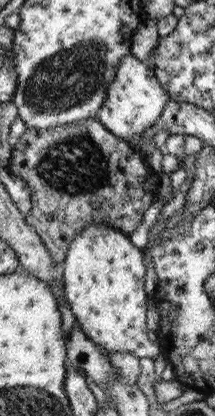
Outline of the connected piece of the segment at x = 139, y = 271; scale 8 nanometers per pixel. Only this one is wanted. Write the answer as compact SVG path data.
M90 225L83 233L77 236L74 244L70 247L68 258L62 263L62 268L65 271L66 292L69 293L70 307L76 316L77 322L82 326L84 332L89 336L91 341L94 341L98 345L104 347L106 353L112 352L127 352L135 353L139 357L153 358L153 355L159 354L157 349L151 349L151 341L149 341L149 335L147 335L147 325L145 325L145 313L147 313L147 293L145 293L145 265L143 265L143 255L133 242L130 240L129 234L122 232L122 229L117 229L111 225Z

